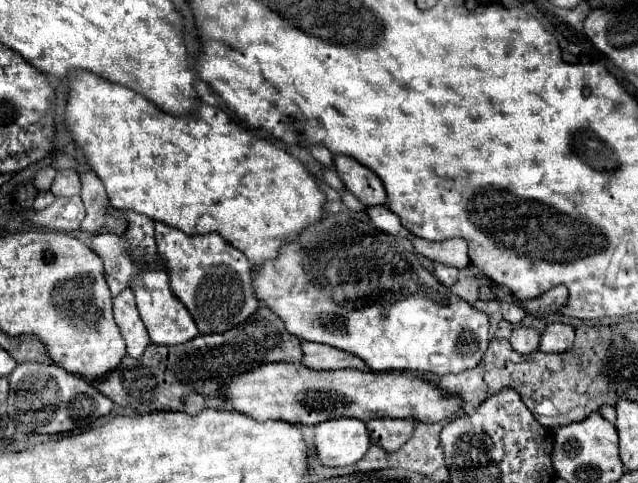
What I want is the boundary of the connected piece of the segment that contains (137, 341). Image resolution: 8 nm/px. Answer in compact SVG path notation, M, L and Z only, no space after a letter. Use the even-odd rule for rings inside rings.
M131 289L121 291L115 299L113 299L113 315L115 315L115 323L119 325L125 343L127 343L127 353L131 357L141 357L145 347L151 343L147 329L143 325L143 321L139 319L139 311L135 305L135 295Z

